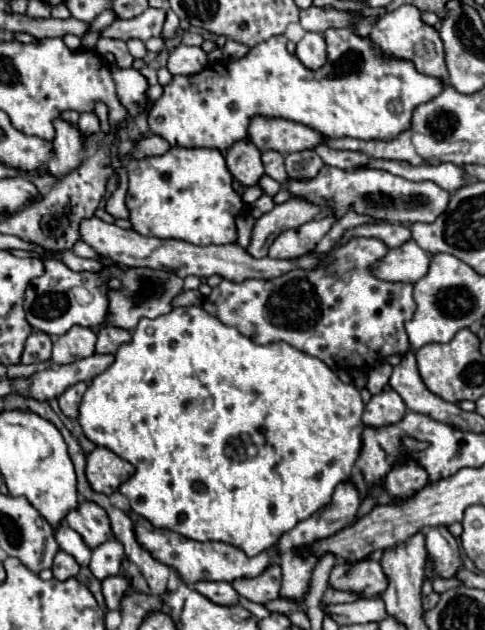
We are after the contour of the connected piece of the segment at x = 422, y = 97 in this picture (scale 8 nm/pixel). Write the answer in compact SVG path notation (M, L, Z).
M354 26L328 28L324 32L328 60L318 70L308 70L296 56L288 54L286 38L272 36L266 42L256 44L244 58L228 62L212 62L202 72L194 76L174 76L172 84L164 86L164 94L148 110L150 132L160 134L170 142L170 146L186 148L218 148L224 152L236 140L248 136L246 128L252 116L286 118L330 138L360 138L360 140L396 140L404 130L410 128L412 112L416 106L430 102L444 90L444 80L422 74L410 60L394 58L384 54L368 36L358 36Z

